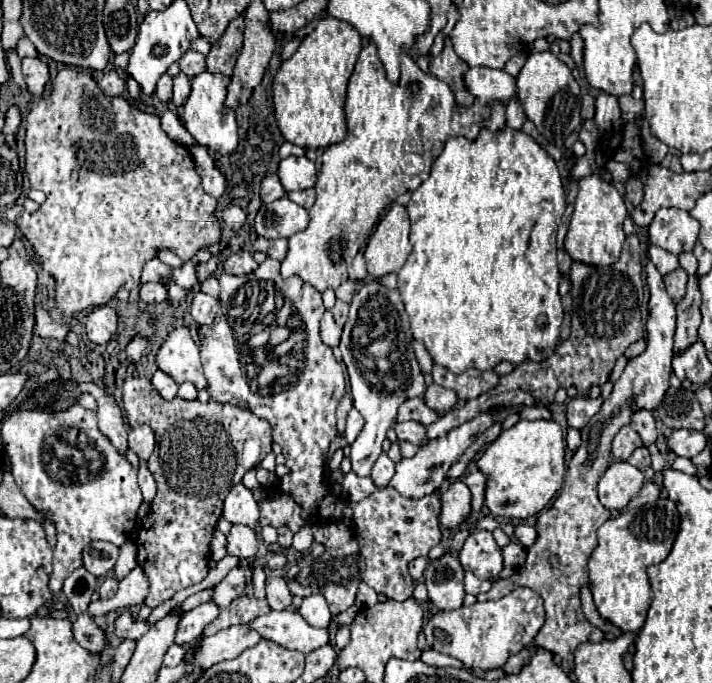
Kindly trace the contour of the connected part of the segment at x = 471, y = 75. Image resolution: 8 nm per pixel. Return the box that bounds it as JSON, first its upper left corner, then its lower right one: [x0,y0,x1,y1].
[465,68,515,104]

